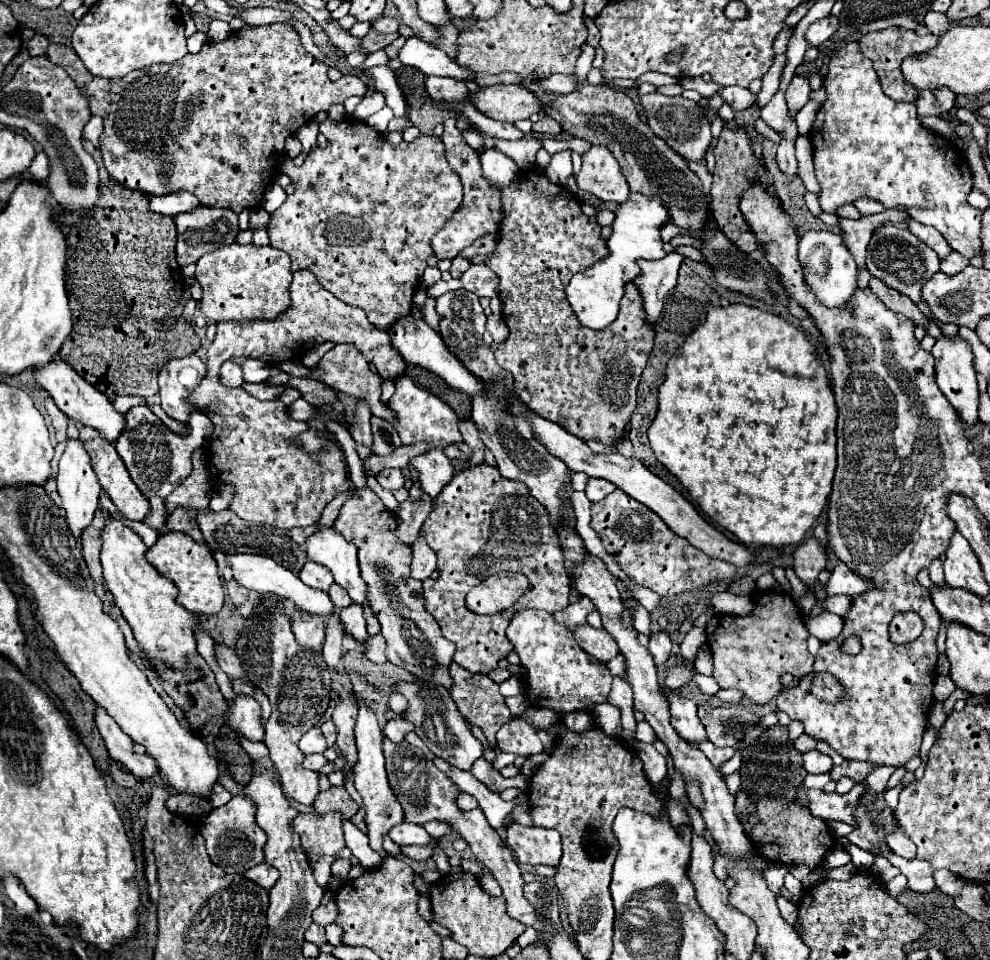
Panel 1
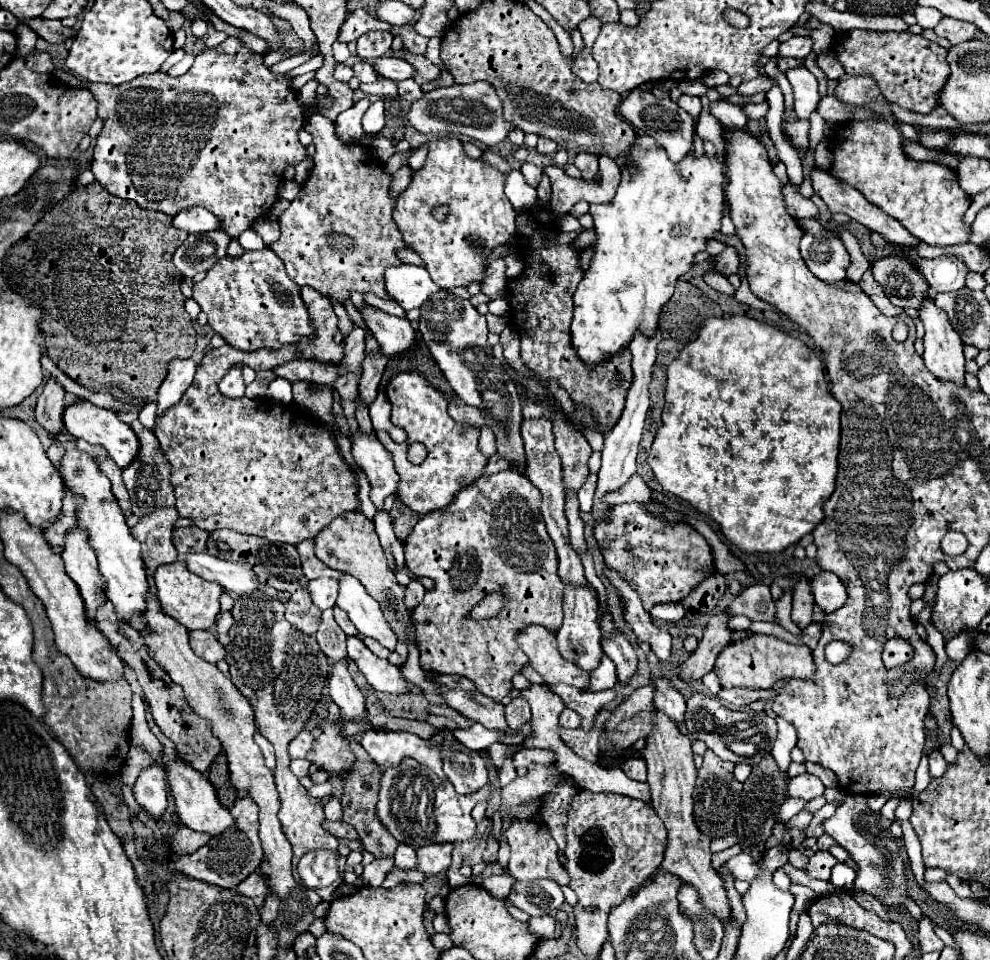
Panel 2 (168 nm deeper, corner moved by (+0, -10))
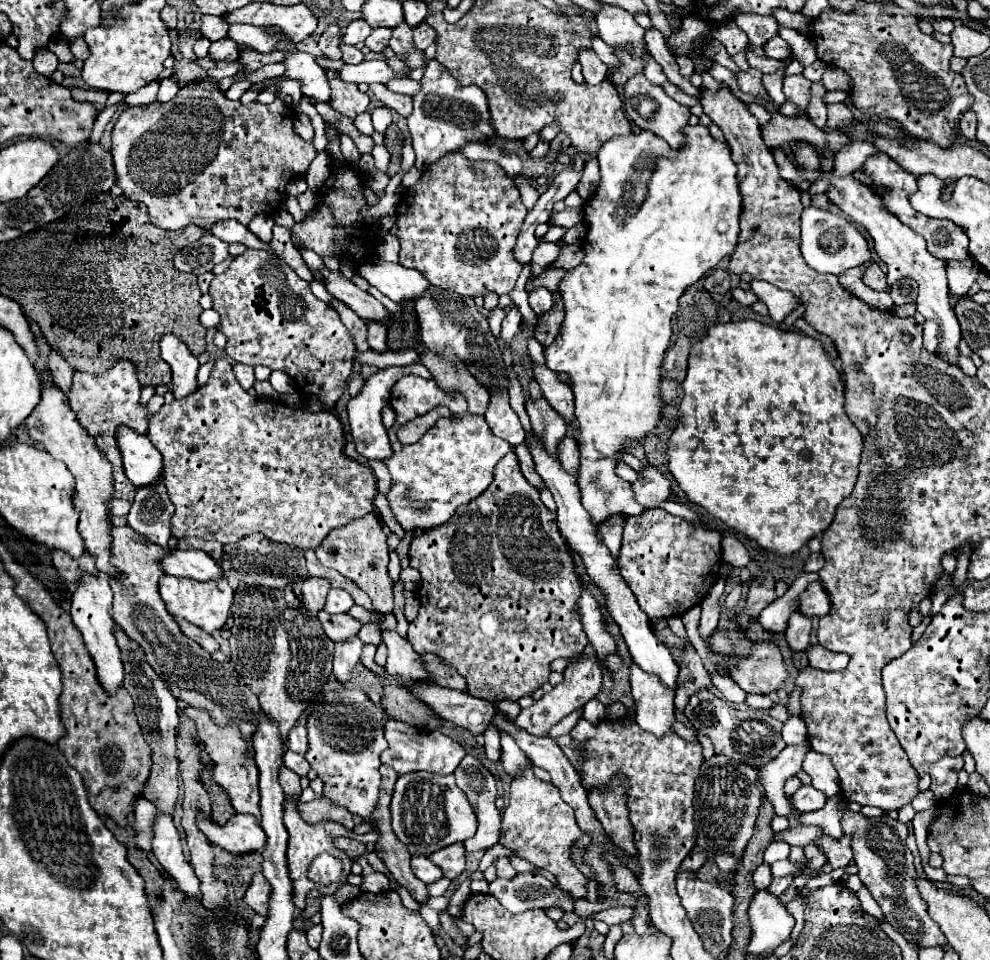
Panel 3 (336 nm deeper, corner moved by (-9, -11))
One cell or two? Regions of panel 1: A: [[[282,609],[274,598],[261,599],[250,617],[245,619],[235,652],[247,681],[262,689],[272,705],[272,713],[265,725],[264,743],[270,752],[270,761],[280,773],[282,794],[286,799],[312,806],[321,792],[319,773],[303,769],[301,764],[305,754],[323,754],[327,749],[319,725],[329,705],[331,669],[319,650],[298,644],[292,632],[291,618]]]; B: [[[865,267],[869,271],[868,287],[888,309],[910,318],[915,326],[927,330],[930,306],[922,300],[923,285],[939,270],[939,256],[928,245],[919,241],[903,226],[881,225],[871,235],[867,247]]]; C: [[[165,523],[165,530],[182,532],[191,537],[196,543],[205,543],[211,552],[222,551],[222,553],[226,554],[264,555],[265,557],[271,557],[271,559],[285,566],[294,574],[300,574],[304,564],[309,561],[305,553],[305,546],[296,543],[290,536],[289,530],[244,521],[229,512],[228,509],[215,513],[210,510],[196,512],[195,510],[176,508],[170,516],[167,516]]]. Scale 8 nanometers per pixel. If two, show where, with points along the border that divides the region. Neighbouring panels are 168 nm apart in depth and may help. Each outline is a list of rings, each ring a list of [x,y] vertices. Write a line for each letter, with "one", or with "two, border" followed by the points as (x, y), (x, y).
A: two, border (318, 726), (314, 725), (307, 729), (297, 740), (297, 746), (305, 753)
B: two, border (872, 276), (876, 276), (907, 297), (929, 320)
C: two, border (198, 512), (196, 516), (197, 527), (201, 532), (204, 542)

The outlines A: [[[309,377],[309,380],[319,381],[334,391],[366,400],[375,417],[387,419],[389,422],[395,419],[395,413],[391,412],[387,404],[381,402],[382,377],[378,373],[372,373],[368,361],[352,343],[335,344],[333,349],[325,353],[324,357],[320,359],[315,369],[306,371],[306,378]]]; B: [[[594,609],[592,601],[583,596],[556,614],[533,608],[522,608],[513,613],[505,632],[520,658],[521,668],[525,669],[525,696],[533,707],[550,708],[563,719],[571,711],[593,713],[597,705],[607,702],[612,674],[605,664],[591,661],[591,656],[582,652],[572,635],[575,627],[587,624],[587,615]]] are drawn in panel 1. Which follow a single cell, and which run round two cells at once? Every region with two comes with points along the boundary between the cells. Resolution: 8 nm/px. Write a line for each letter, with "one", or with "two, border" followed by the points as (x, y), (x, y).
A: one
B: two, border (555, 614), (554, 617), (571, 632)

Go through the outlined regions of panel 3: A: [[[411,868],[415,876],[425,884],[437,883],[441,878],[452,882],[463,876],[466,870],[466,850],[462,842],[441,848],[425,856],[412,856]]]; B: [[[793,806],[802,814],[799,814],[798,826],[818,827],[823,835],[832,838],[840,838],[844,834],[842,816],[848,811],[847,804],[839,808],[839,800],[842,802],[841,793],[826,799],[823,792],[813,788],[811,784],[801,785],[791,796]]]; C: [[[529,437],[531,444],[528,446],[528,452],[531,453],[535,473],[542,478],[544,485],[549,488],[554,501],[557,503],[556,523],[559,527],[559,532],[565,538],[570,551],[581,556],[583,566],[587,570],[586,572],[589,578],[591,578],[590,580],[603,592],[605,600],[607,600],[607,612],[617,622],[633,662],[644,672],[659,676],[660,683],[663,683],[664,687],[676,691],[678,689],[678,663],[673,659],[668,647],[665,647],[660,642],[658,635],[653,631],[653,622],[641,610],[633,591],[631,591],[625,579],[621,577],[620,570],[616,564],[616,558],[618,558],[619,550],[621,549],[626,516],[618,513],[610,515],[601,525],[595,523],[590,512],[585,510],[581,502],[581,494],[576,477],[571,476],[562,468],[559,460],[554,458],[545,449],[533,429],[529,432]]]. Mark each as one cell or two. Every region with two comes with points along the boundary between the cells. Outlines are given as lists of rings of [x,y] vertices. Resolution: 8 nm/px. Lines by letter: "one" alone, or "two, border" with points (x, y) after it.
A: two, border (428, 859), (441, 870), (444, 876)
B: two, border (826, 799), (825, 803), (818, 810), (802, 813)
C: two, border (599, 525), (599, 535), (615, 559)

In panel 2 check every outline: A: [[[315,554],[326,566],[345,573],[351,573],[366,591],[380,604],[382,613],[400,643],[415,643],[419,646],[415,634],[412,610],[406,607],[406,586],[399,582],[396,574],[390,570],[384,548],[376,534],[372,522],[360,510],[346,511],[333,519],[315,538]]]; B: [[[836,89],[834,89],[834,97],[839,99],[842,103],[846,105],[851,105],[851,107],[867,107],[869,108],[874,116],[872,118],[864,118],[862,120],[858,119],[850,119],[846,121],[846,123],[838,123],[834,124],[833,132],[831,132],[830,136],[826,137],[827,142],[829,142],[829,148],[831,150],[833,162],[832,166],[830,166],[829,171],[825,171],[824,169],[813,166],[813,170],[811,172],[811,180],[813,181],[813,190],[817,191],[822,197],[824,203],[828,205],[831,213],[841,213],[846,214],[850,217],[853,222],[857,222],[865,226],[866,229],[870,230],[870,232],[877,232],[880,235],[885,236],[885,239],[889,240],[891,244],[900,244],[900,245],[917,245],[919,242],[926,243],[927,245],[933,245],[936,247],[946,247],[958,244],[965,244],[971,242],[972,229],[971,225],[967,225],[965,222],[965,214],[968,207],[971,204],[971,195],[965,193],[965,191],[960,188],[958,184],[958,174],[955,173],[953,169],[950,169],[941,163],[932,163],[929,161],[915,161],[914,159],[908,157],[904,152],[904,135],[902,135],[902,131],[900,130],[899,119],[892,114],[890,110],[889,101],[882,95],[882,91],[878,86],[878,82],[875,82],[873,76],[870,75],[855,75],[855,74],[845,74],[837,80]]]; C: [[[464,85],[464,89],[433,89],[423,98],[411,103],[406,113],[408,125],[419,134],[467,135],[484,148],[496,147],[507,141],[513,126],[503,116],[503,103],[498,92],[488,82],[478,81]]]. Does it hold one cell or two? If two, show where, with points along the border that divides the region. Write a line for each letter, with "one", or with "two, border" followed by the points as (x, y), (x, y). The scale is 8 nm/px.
A: one
B: two, border (829, 171), (855, 188), (870, 203), (876, 204), (887, 214), (893, 216), (919, 241)
C: one

